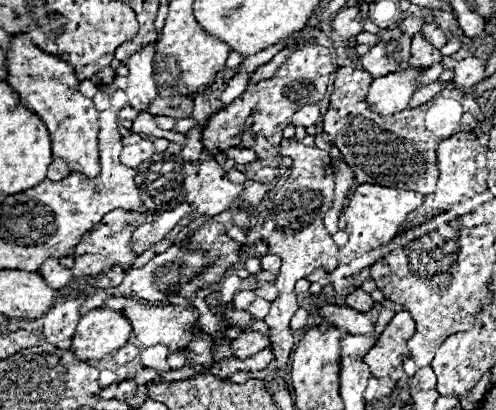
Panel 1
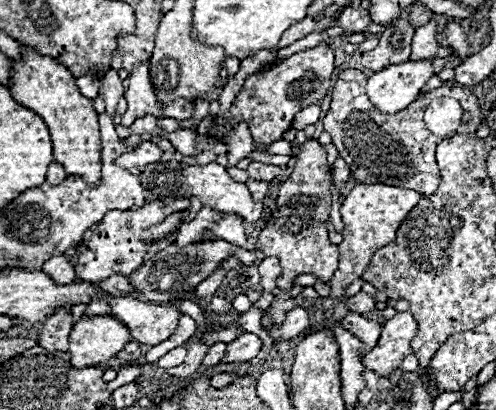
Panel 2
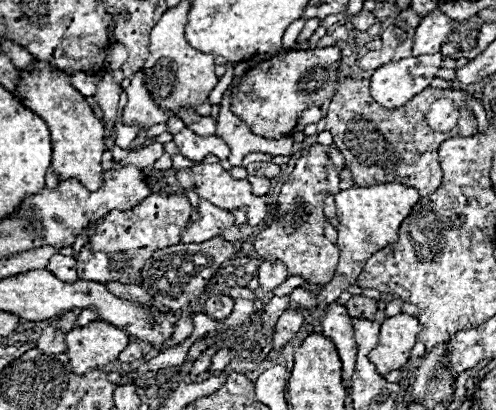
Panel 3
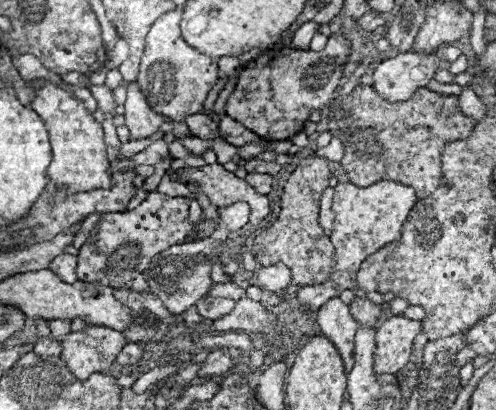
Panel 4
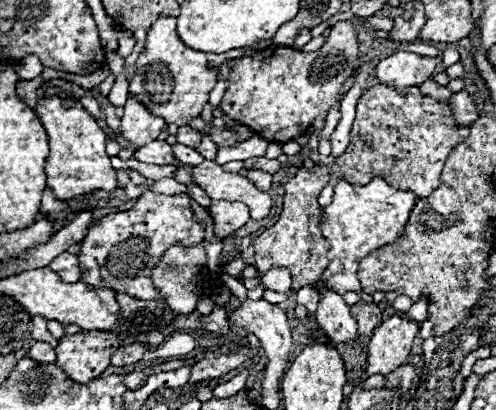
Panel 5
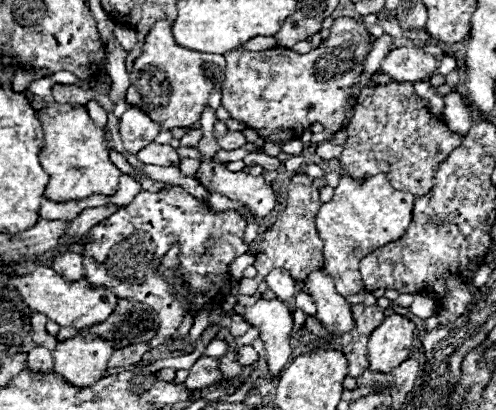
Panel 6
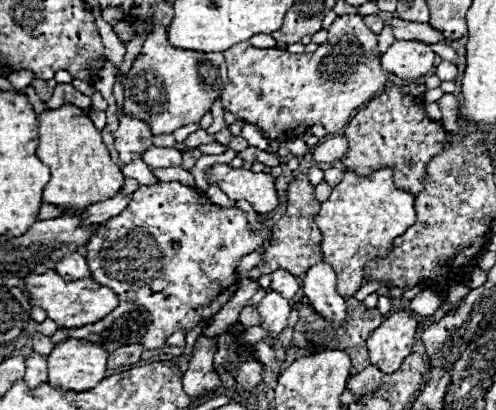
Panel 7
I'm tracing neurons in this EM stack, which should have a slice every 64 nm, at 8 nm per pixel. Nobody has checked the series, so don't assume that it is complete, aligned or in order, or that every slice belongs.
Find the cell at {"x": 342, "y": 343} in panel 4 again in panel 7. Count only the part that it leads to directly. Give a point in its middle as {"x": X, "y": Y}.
{"x": 320, "y": 282}

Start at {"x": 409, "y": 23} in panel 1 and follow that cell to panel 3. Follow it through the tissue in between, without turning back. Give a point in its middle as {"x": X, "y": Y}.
{"x": 421, "y": 2}

